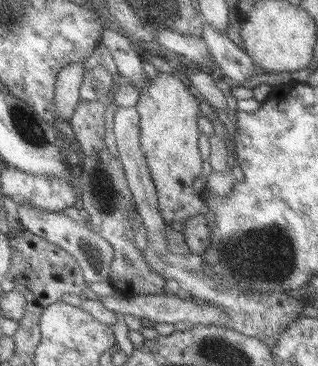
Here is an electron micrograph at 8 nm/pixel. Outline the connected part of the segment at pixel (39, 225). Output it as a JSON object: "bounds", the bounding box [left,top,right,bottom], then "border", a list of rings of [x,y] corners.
{"bounds":[16,206,111,283],"border":[[[30,206],[16,207],[18,223],[27,234],[34,235],[44,239],[48,244],[56,245],[66,251],[68,256],[74,258],[76,265],[79,265],[83,280],[86,283],[98,283],[98,281],[107,281],[109,278],[111,265],[111,249],[108,243],[98,237],[96,233],[88,231],[84,225],[77,224],[72,218],[66,215],[54,212],[44,212]]]}

